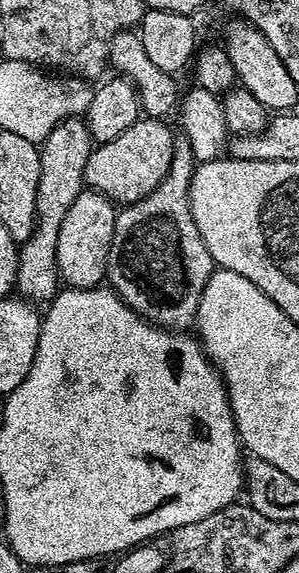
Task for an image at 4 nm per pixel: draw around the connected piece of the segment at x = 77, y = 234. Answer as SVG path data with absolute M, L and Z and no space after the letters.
M84 189L77 200L73 200L69 212L65 212L65 220L61 220L61 232L57 236L55 263L59 269L59 278L67 281L64 283L68 287L91 290L106 279L116 213L116 203L96 190L89 189Z

